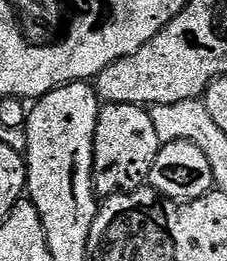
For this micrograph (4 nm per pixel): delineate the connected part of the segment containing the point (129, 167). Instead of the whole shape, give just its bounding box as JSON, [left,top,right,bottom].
[93,104,162,199]

